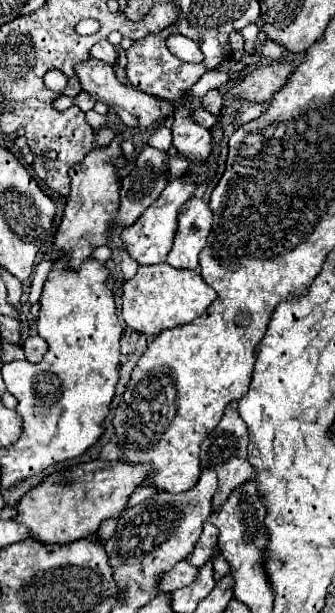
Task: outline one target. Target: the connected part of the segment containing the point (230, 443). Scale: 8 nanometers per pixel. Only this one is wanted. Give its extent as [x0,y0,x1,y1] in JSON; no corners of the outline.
[200,402,252,510]

